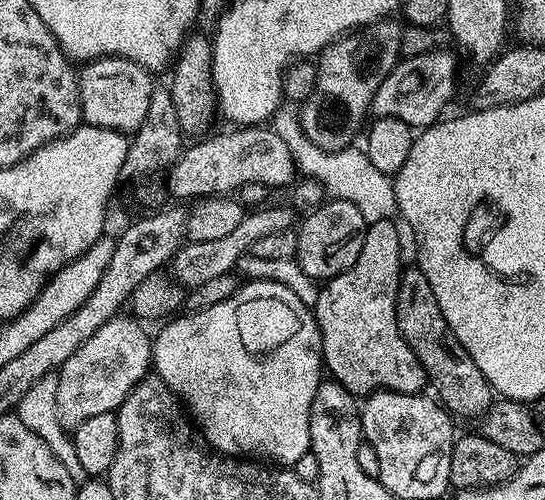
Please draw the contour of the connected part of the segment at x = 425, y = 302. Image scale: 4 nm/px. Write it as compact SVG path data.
M405 266L400 272L396 316L406 345L414 349L414 357L418 357L427 382L445 411L456 417L472 419L475 415L482 417L492 408L492 386L486 381L482 369L474 365L474 357L470 357L458 337L454 337L450 325L446 325L446 317L442 317L442 309L438 309L438 300L434 298L434 289L430 289L430 281L426 281L426 273L422 273L419 266Z

